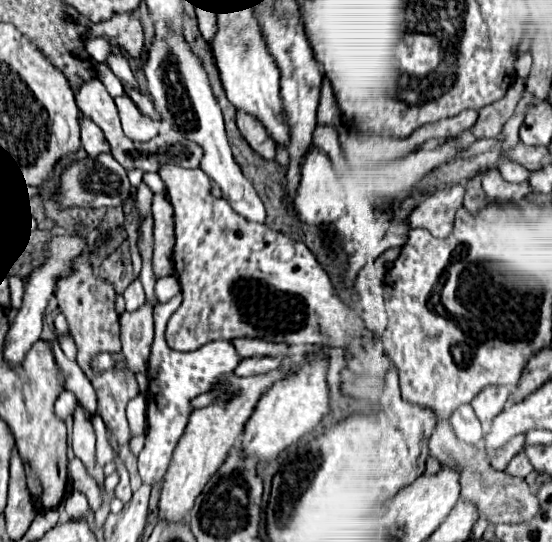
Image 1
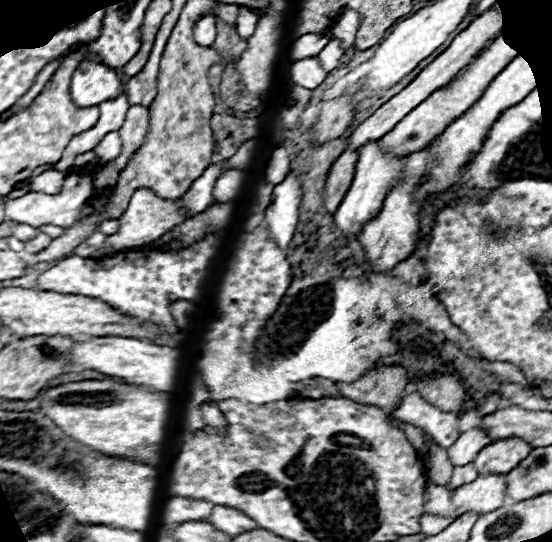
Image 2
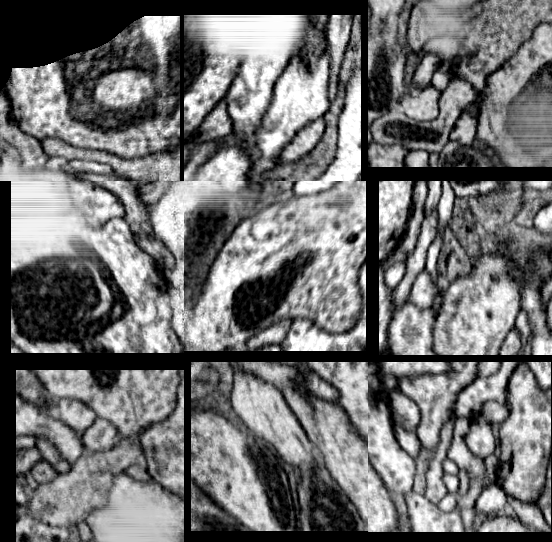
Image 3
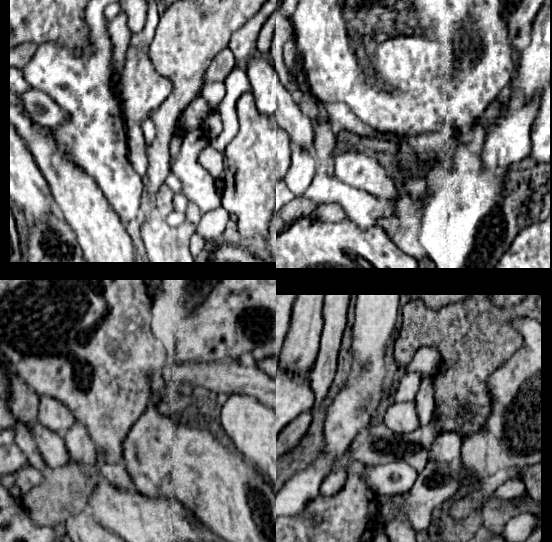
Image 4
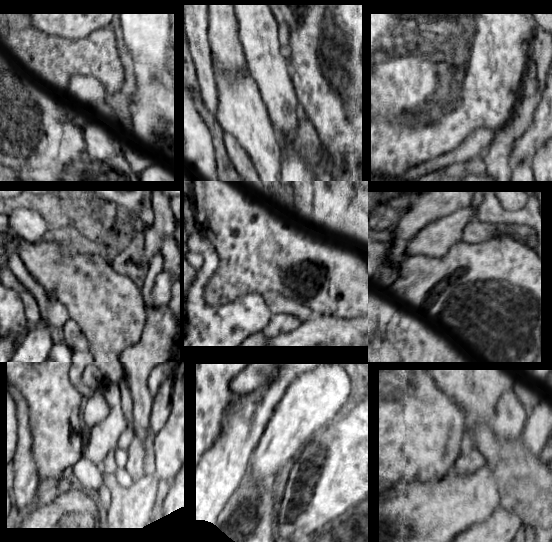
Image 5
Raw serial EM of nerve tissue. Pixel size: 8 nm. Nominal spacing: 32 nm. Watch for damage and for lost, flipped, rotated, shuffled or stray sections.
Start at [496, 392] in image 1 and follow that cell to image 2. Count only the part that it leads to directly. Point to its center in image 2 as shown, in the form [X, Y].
[231, 522]

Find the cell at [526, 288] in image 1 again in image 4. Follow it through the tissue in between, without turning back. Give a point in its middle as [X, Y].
[72, 319]

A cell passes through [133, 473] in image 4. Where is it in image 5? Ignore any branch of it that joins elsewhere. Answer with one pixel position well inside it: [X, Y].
[343, 462]

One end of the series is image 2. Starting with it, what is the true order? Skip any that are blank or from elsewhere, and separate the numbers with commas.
2, 4, 5, 3, 1

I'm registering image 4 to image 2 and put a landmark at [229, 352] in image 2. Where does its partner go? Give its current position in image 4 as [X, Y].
[204, 326]

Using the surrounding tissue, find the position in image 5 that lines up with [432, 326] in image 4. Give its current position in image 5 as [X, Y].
[80, 56]

